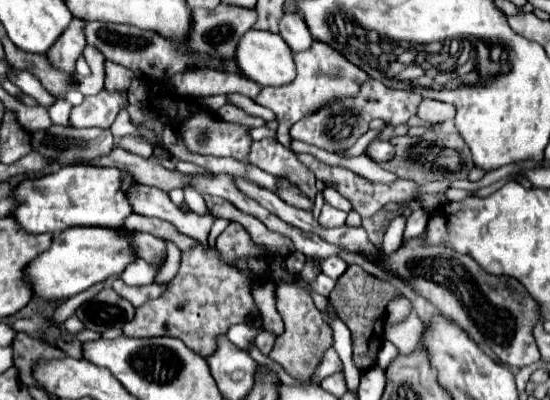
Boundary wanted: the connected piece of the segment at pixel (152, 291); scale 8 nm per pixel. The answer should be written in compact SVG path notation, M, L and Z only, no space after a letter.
M120 278L114 280L112 288L114 288L122 298L130 300L134 306L142 306L146 300L158 298L158 296L166 290L164 284L156 284L156 282L152 282L152 284L148 284L148 286L128 286L128 284L124 284Z

